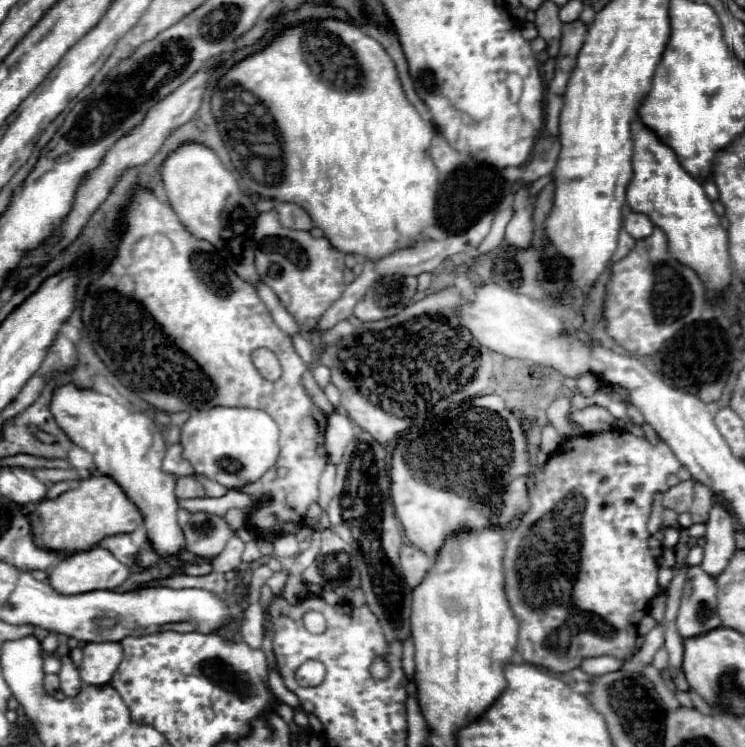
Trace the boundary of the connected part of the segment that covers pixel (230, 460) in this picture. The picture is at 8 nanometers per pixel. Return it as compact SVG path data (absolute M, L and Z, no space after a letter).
M208 408L192 414L180 430L182 456L192 464L196 474L204 474L226 488L242 488L258 480L276 464L278 426L264 412L254 408Z

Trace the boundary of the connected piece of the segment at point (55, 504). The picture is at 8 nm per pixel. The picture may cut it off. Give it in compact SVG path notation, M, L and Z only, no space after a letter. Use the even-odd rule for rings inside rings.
M92 476L80 482L78 488L64 492L54 500L42 500L30 512L32 520L32 540L40 548L52 548L60 554L84 552L96 546L106 536L128 534L142 526L142 516L138 508L126 498L122 488L108 476Z

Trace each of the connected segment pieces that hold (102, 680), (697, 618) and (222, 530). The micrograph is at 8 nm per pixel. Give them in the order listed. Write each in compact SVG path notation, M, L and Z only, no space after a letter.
M104 642L86 644L82 652L84 652L84 660L80 666L80 678L86 684L94 684L94 686L108 684L120 660L124 658L124 650L120 648L120 644L104 644Z
M700 566L688 568L684 596L676 618L676 628L682 640L702 636L704 632L722 626L716 612L716 592L718 588L712 576L708 576Z
M198 512L190 516L190 522L184 526L184 536L186 536L186 548L200 556L200 558L214 558L218 556L226 542L232 536L232 530L228 528L226 520L214 514Z

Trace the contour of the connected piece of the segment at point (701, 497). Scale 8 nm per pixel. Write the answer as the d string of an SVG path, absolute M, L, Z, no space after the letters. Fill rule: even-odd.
M694 482L694 502L692 502L692 510L690 510L690 516L694 522L708 520L708 512L712 508L712 498L714 498L714 494L710 492L710 488Z

